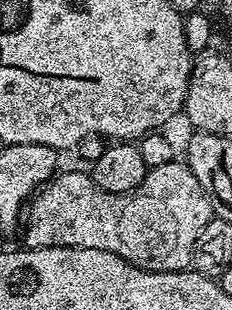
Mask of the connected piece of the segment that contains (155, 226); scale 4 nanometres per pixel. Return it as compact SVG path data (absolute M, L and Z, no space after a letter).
M176 158L165 162L165 166L148 168L145 178L134 190L121 194L101 190L86 171L62 172L39 188L25 209L21 233L26 247L109 250L117 254L117 258L125 258L125 262L146 272L186 272L191 268L193 242L197 242L201 230L209 226L213 213L211 199L197 182L197 174L193 174L191 167L182 159Z

